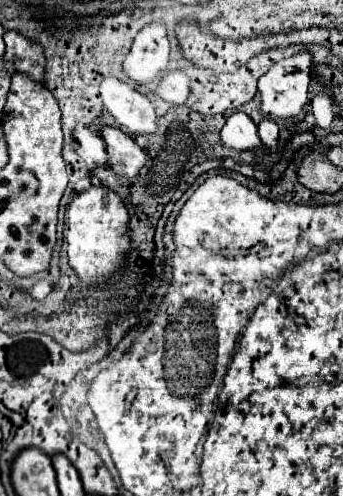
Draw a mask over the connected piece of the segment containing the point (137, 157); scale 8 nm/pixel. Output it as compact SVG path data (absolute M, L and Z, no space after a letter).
M105 126L101 130L101 136L107 144L109 166L113 168L113 172L129 180L135 180L147 162L147 154L137 146L133 138L123 134L119 128Z

